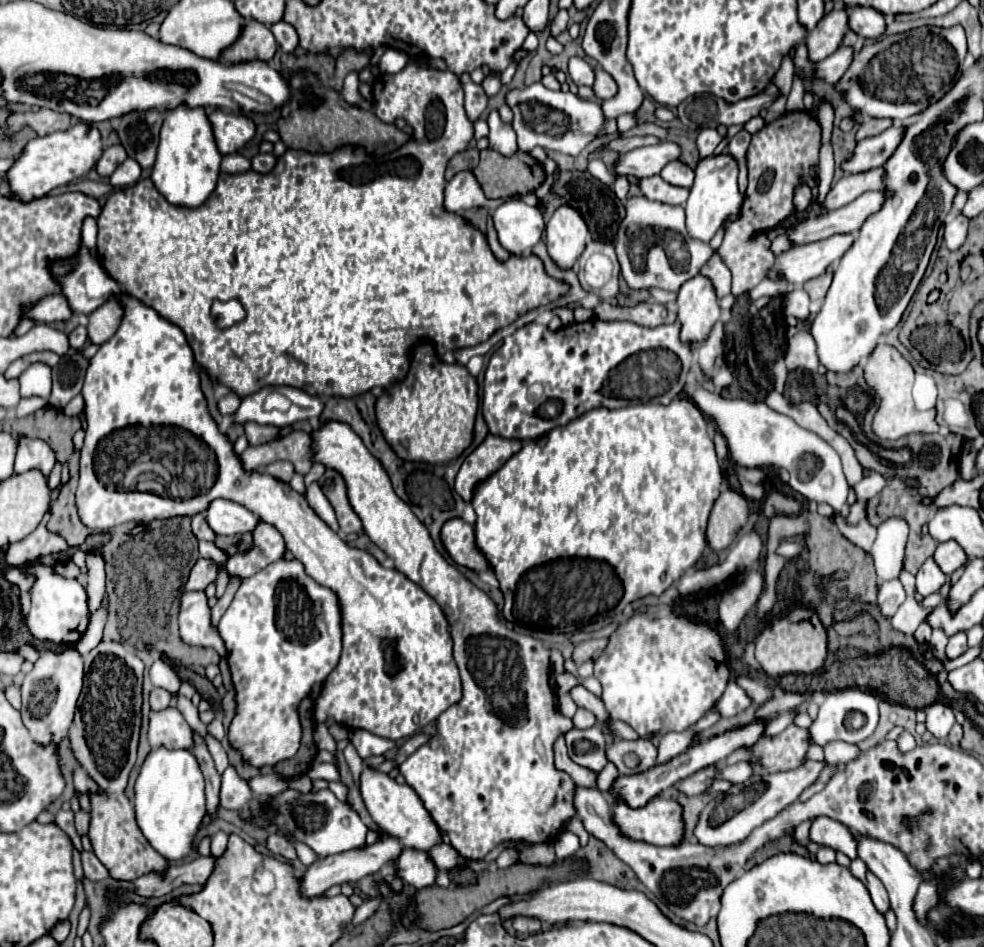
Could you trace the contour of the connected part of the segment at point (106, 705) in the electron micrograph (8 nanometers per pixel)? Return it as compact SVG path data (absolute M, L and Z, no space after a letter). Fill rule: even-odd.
M100 642L86 658L84 658L84 686L78 698L78 716L70 732L70 748L86 770L86 774L102 786L102 794L90 794L90 844L96 858L106 866L110 878L122 882L132 882L150 872L164 872L168 868L168 860L162 858L150 842L146 842L144 834L136 824L134 804L126 796L126 784L130 770L136 762L138 752L138 738L142 726L142 676L144 676L144 662L120 642Z

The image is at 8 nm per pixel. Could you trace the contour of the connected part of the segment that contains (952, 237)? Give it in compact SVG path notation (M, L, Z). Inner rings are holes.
M958 216L956 220L950 220L944 228L944 244L948 250L958 250L964 240L966 240L966 232L968 232L968 218L966 216Z

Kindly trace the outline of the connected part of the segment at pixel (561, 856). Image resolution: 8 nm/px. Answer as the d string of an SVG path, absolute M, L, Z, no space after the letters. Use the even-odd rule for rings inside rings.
M562 832L562 834L558 834L556 840L554 840L554 848L556 848L558 860L566 860L566 858L570 858L570 856L580 848L578 836L572 834L572 832Z

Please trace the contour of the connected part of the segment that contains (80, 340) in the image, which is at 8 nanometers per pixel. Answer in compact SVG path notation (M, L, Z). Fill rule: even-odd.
M84 326L74 328L74 330L68 334L68 340L70 340L70 348L74 348L74 350L82 348L84 342L86 342L86 328L84 328Z

